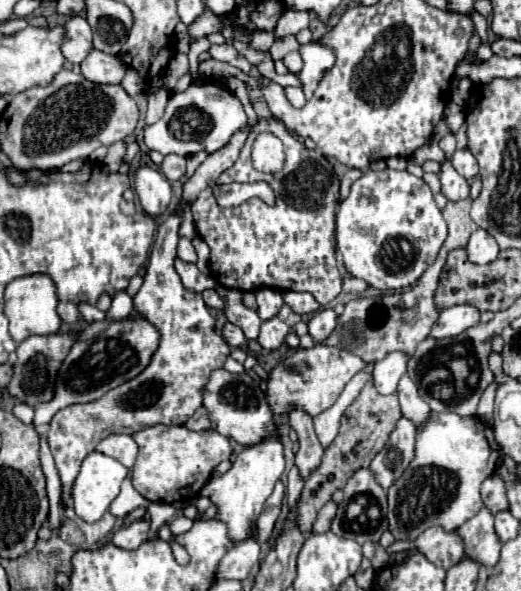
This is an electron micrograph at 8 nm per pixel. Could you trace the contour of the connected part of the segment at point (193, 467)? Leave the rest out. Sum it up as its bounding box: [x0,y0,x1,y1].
[132,425,232,503]

